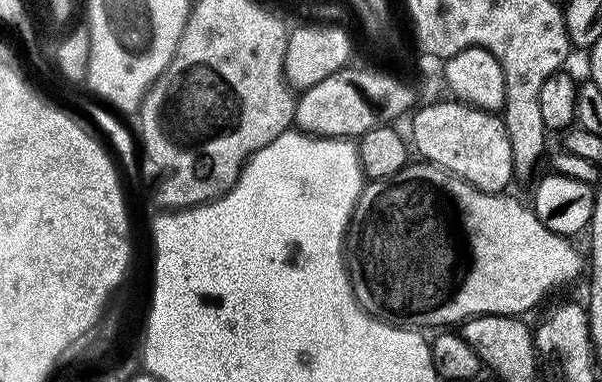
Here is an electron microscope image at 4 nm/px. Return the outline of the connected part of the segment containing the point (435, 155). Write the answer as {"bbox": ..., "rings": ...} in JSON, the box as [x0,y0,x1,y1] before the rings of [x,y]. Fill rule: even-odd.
{"bbox":[409,100,514,194],"rings":[[[460,100],[449,102],[433,102],[430,106],[414,109],[411,114],[413,123],[409,130],[413,133],[411,138],[412,149],[421,153],[420,157],[427,163],[441,167],[446,173],[462,178],[483,193],[500,194],[508,191],[509,181],[514,181],[512,166],[511,143],[507,138],[507,129],[502,119],[496,113],[488,110],[479,110],[476,106],[468,105]]]}

